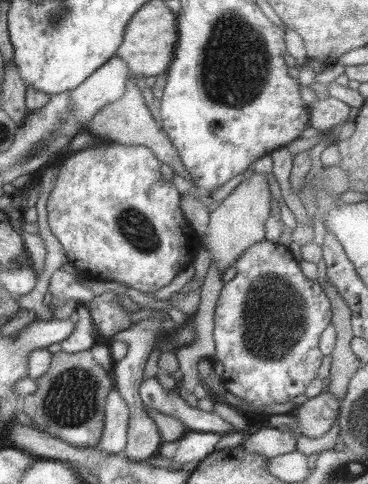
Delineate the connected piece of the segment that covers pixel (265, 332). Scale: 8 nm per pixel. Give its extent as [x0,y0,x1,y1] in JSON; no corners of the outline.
[213,239,331,417]

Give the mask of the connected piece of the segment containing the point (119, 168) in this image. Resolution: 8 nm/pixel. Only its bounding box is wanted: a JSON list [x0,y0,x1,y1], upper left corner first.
[46,143,202,297]

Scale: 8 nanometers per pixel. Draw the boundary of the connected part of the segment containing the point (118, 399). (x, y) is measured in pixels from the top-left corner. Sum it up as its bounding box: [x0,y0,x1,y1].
[96,386,130,455]

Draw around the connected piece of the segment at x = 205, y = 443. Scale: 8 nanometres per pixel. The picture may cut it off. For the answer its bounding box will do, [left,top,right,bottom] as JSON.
[172,430,224,465]

